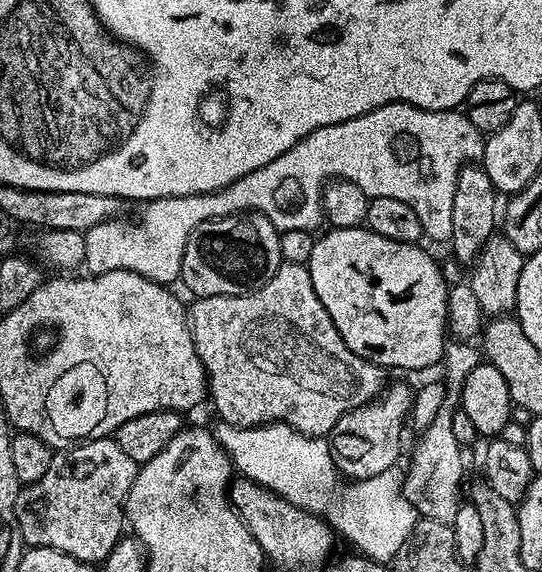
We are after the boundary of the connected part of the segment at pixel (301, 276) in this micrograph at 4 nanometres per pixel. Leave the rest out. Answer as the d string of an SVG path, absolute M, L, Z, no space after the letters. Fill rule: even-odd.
M283 262L276 270L276 274L272 274L272 278L268 278L268 282L264 282L264 286L260 286L255 292L240 294L239 296L200 296L193 302L195 304L191 303L188 308L190 333L194 339L196 354L206 371L209 399L211 401L214 399L214 408L218 411L219 416L217 419L223 424L231 424L237 428L255 428L261 424L281 422L291 424L293 428L300 430L306 436L326 438L329 437L331 430L336 426L336 422L340 422L340 418L344 414L364 406L370 400L377 400L383 391L383 369L370 360L360 358L360 354L348 350L344 338L340 338L340 330L336 330L328 310L324 310L324 302L320 302L320 298L316 298L316 290L312 286L310 270L305 264L287 264Z

